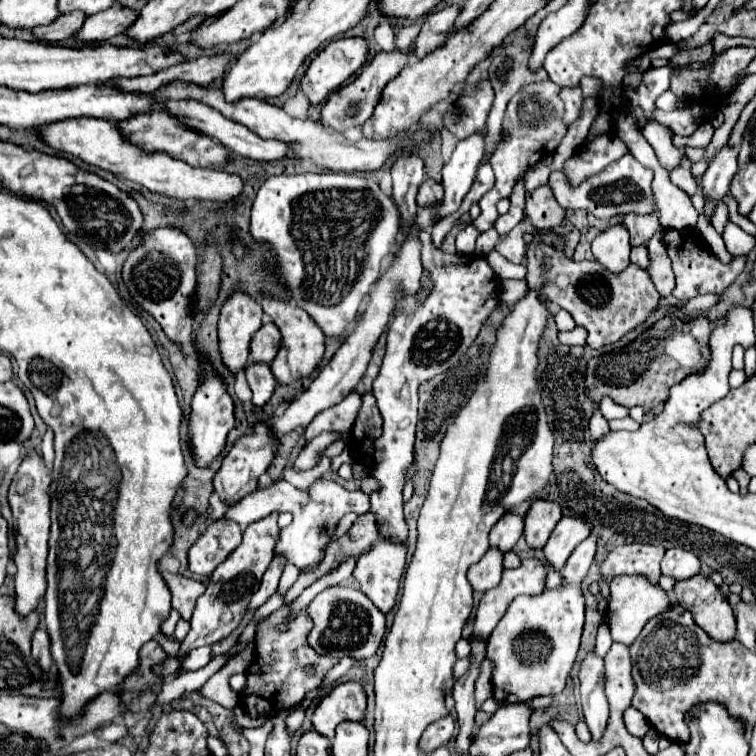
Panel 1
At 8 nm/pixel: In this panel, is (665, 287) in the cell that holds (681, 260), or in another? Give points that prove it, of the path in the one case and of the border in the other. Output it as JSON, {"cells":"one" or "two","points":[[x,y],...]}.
{"cells":"two","points":[[671,263],[675,275],[675,289],[673,295]]}

